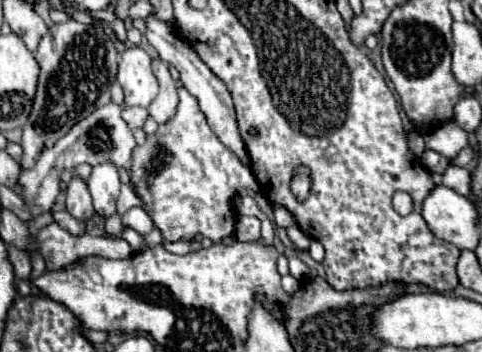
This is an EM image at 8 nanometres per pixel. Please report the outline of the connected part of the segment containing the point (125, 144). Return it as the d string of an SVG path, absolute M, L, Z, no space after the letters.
M113 101L95 109L89 117L85 117L77 125L73 125L59 141L55 141L53 147L45 149L33 169L21 171L17 183L23 187L23 201L31 209L31 213L35 213L35 217L49 211L51 205L55 203L55 197L59 195L61 171L73 171L81 163L89 163L91 167L95 167L95 165L107 163L107 161L115 163L117 167L127 169L127 165L131 161L131 153L137 143L135 143L133 131L129 129L127 121L121 117L121 109L123 107Z

